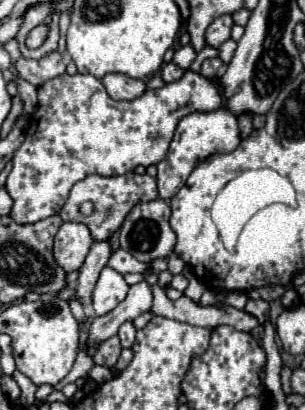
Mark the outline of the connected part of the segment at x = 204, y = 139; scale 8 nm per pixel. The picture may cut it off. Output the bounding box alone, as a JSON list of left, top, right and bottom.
[156,107,240,199]

